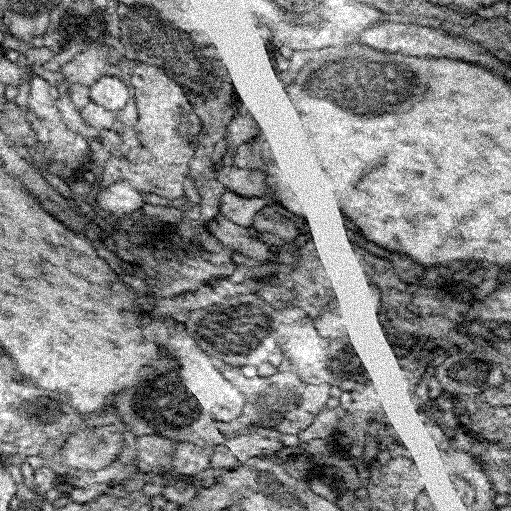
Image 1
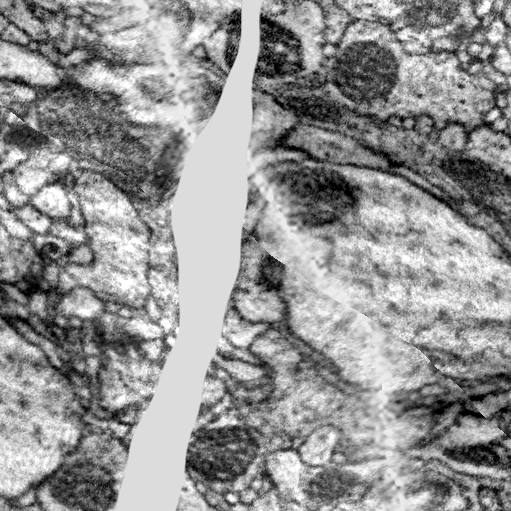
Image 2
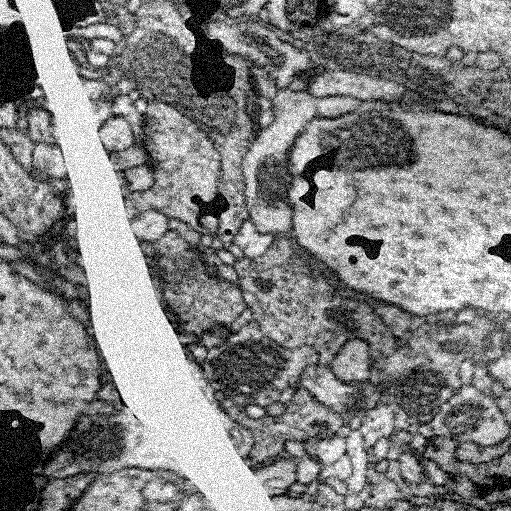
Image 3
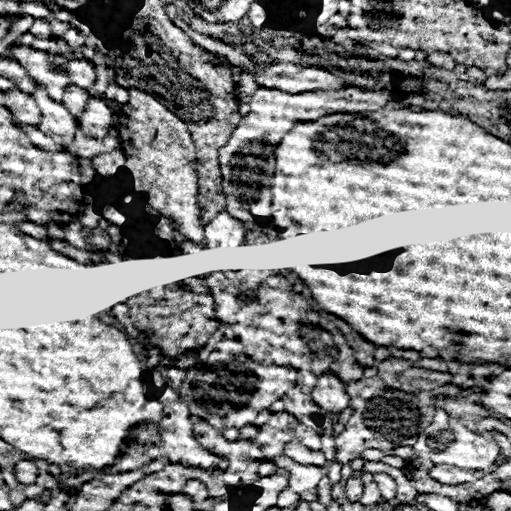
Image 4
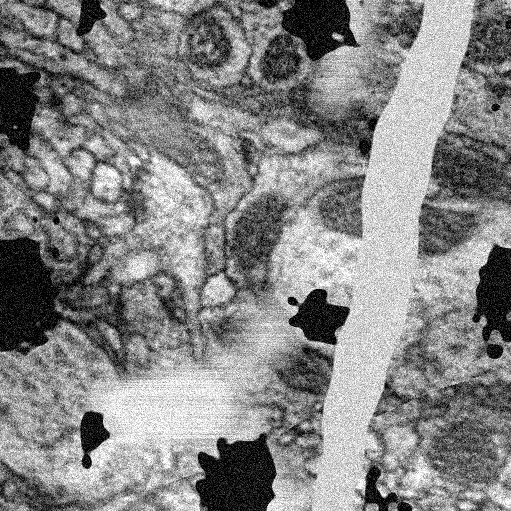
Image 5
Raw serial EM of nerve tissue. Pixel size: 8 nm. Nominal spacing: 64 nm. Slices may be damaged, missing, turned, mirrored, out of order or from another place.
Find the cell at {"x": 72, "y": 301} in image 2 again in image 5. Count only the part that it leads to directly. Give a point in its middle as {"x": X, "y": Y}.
{"x": 137, "y": 266}

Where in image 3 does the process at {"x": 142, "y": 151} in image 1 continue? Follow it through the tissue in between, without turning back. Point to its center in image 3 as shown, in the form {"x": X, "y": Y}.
{"x": 142, "y": 179}

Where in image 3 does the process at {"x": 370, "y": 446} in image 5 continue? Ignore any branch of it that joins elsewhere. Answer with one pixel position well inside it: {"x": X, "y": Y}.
{"x": 352, "y": 401}

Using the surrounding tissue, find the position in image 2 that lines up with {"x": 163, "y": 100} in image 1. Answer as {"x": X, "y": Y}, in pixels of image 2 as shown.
{"x": 109, "y": 207}

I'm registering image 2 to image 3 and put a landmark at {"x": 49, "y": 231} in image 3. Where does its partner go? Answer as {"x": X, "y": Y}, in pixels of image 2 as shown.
{"x": 30, "y": 282}

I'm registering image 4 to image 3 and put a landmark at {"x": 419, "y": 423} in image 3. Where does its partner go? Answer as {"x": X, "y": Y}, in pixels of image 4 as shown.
{"x": 398, "y": 446}

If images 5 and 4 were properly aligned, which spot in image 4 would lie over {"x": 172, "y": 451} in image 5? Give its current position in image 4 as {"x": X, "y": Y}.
{"x": 187, "y": 422}

